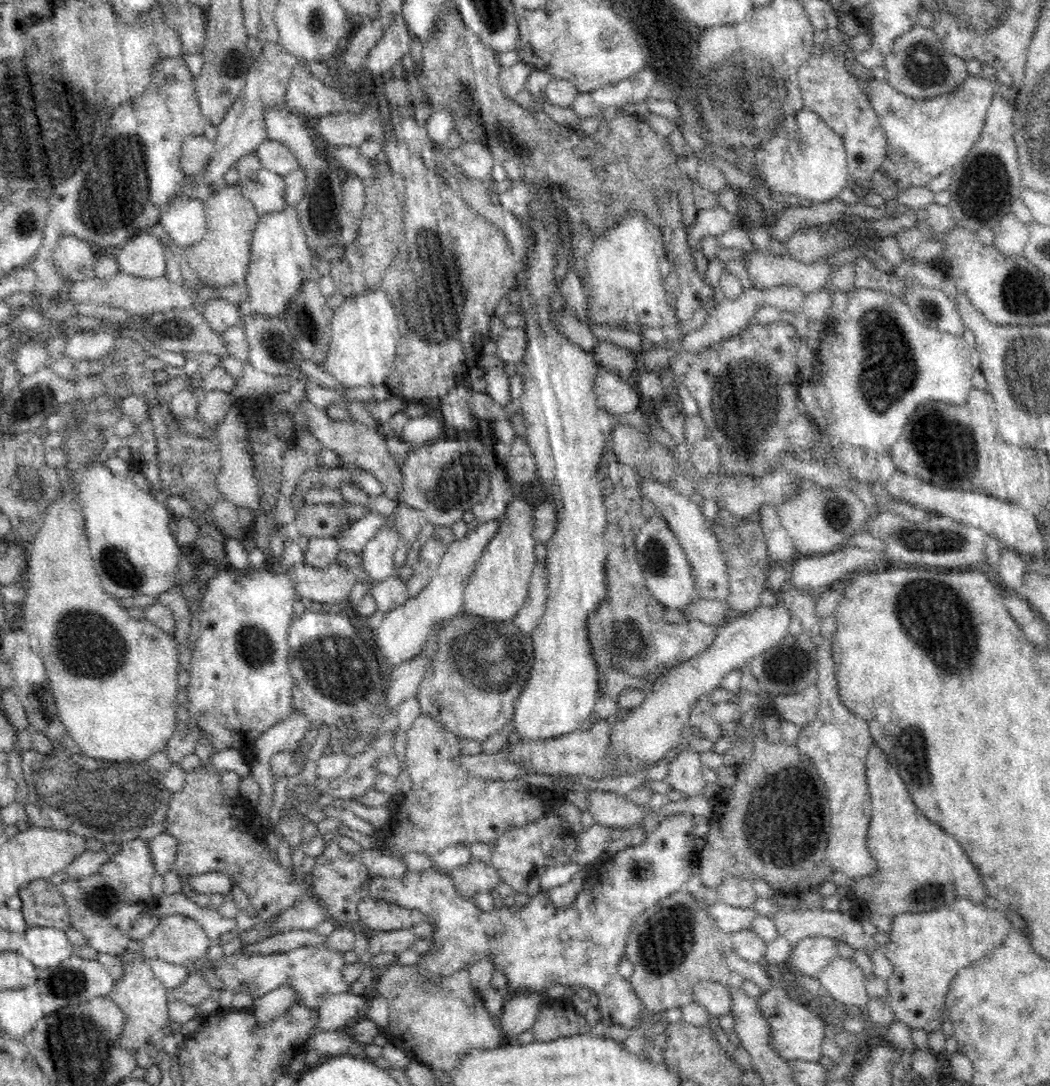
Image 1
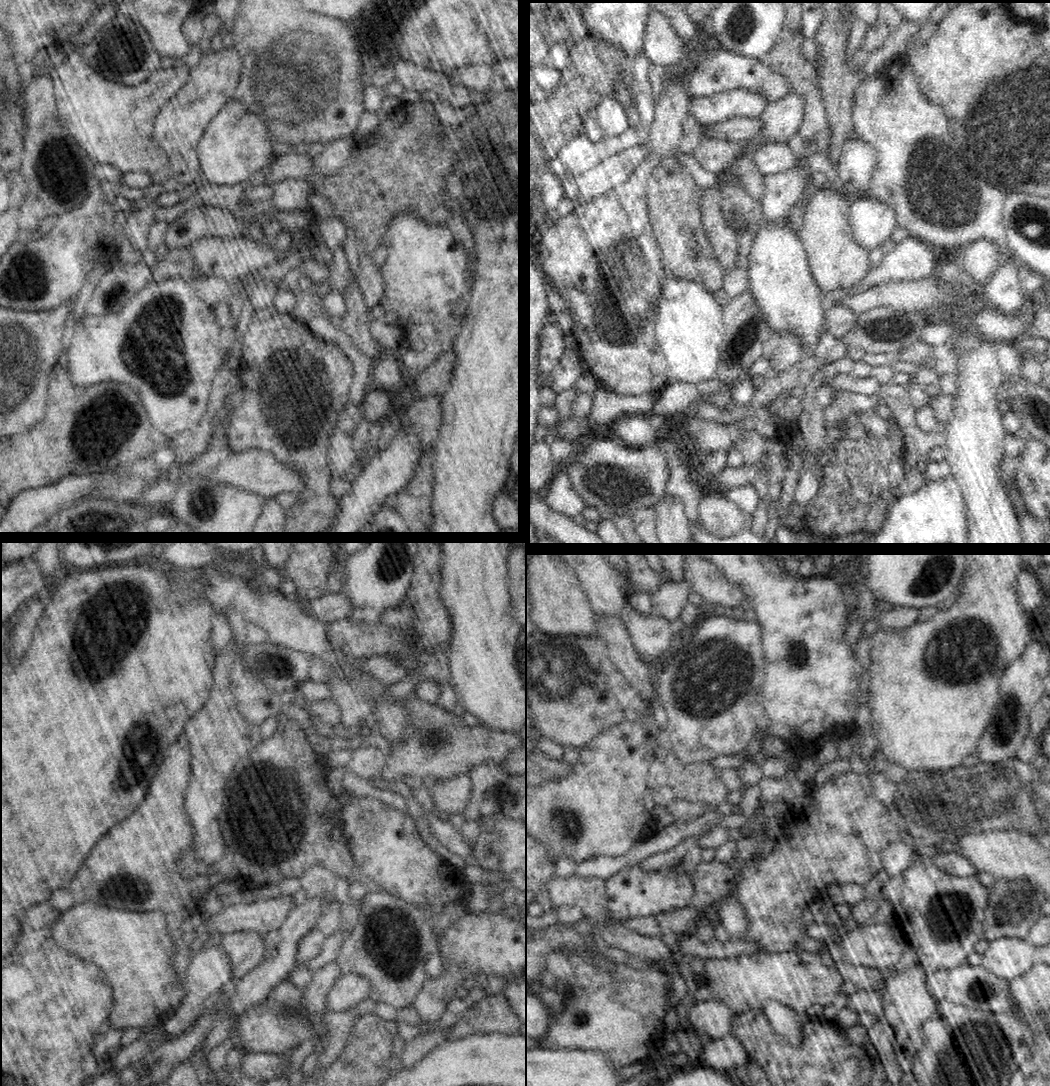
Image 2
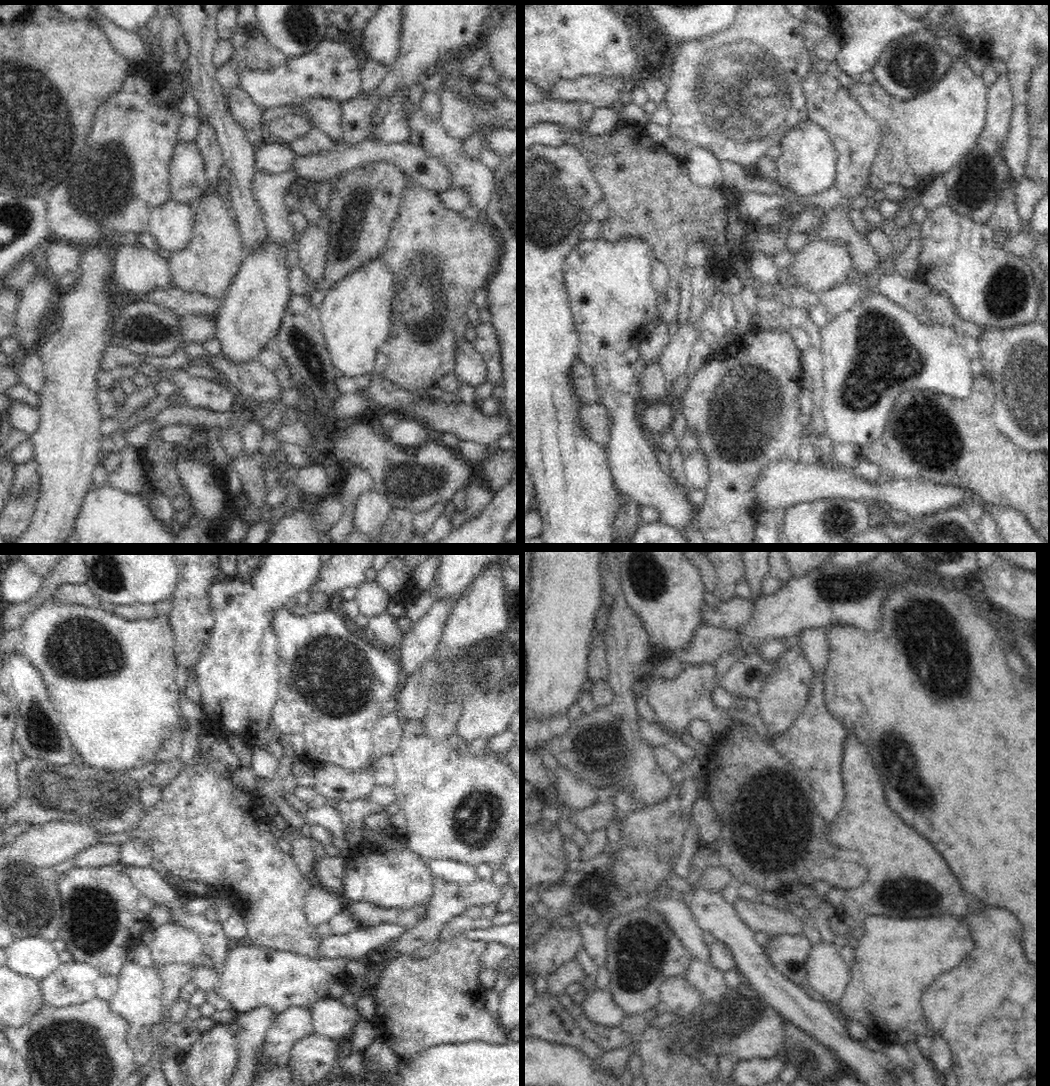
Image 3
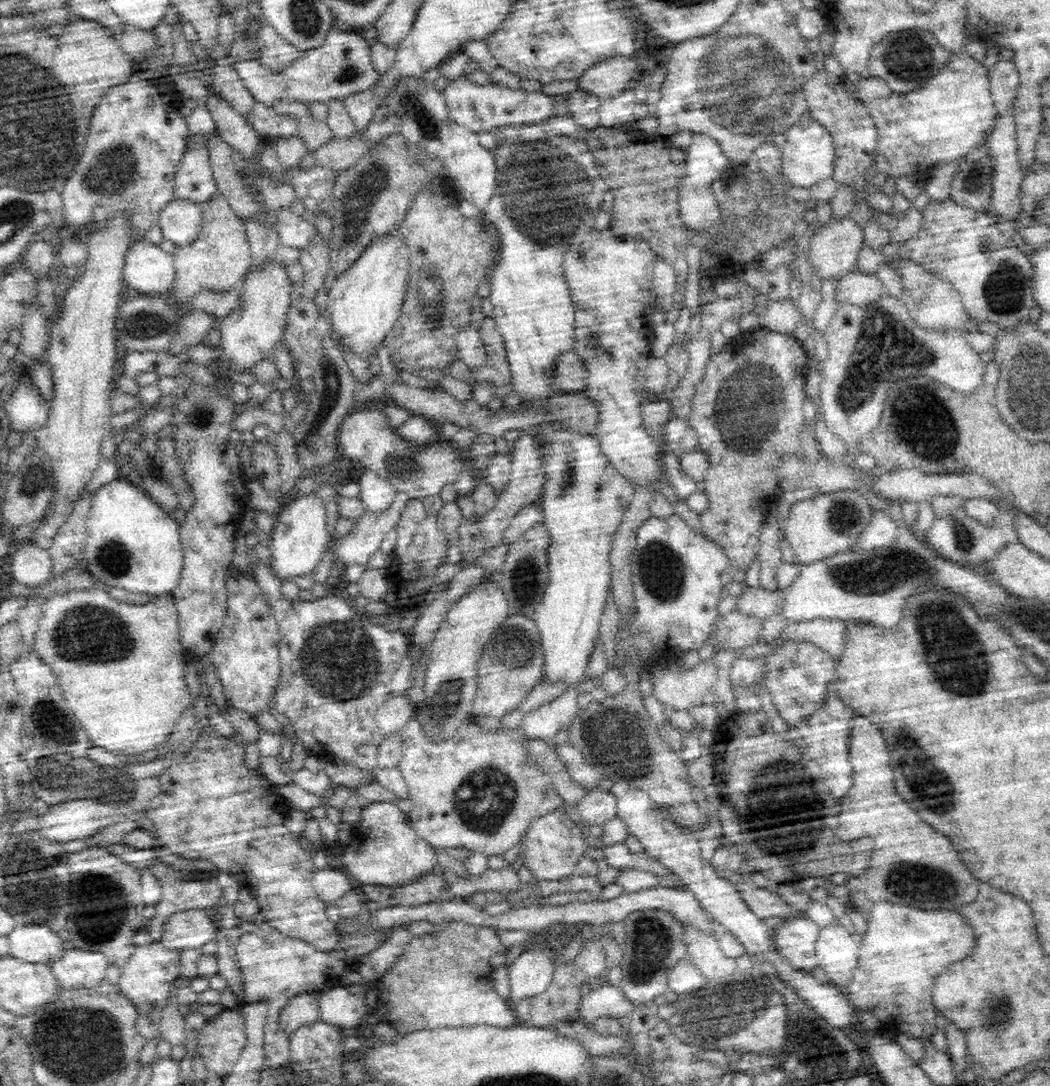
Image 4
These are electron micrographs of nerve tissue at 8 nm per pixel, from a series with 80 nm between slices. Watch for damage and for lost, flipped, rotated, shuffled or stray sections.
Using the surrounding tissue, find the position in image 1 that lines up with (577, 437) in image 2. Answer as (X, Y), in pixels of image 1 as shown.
(476, 435)

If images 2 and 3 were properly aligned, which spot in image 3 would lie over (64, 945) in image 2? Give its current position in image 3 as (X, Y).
(973, 955)

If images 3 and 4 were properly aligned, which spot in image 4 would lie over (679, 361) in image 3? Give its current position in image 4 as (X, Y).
(682, 357)

